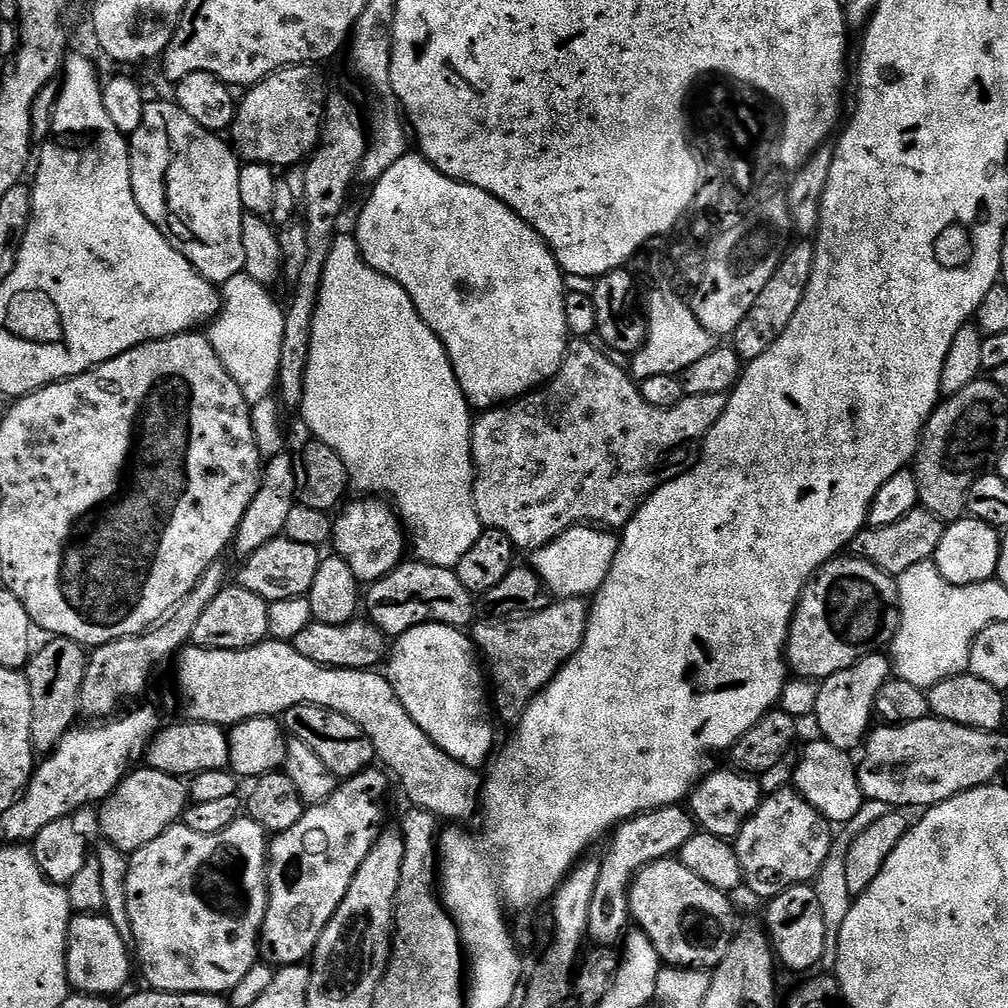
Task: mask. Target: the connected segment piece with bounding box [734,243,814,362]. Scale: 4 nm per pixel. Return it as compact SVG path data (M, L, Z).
M811 243L796 244L787 249L784 259L780 261L778 270L770 282L766 282L762 294L758 294L754 306L750 306L750 314L742 318L742 326L734 334L734 347L741 361L747 362L766 354L772 343L780 337L782 330L790 326L790 318L794 318L794 310L798 310L798 302L802 302L802 294L810 282L810 274L814 266L814 248Z

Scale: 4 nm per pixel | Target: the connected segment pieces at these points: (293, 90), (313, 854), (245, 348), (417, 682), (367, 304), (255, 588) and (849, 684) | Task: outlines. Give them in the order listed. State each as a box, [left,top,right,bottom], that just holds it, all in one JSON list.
[[230,64,330,170],[259,766,389,965],[206,271,284,405],[386,624,496,770],[302,235,482,569],[239,535,322,602],[814,654,889,753]]

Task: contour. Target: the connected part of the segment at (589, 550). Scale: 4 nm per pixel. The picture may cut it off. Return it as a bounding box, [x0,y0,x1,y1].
[531,526,617,598]

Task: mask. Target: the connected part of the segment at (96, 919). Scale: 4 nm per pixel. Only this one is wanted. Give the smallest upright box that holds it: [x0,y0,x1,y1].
[66,912,134,997]

